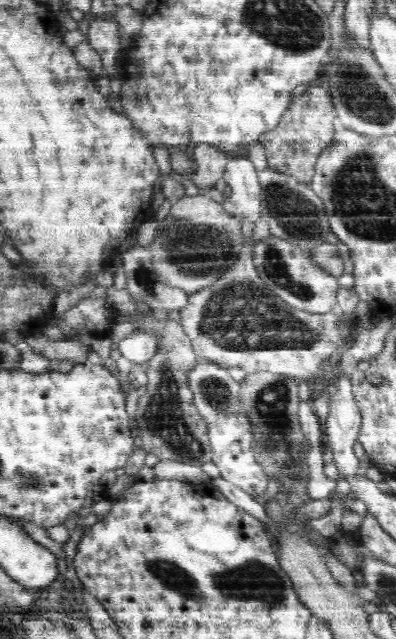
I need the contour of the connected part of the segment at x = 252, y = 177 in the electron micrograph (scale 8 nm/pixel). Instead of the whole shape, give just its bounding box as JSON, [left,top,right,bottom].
[223,157,261,222]

